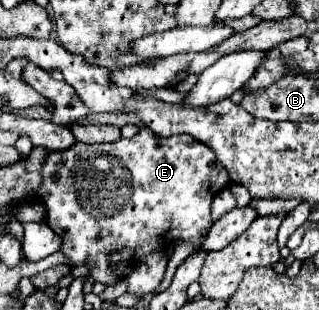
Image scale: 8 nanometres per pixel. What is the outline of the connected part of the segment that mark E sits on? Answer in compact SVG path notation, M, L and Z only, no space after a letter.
M148 127L140 129L132 139L120 139L112 145L86 145L76 143L72 149L64 153L48 153L48 161L44 163L44 185L40 187L40 201L48 209L46 223L54 233L58 233L62 241L62 253L68 255L76 265L88 261L92 269L90 275L104 283L114 285L118 277L110 273L110 267L128 261L136 263L140 257L146 257L152 251L164 251L172 241L190 241L196 251L200 249L204 237L202 231L208 231L210 221L210 205L216 195L216 177L220 175L220 189L230 185L228 171L224 165L216 165L216 155L204 143L194 137L182 133L174 137L160 137L152 133Z

